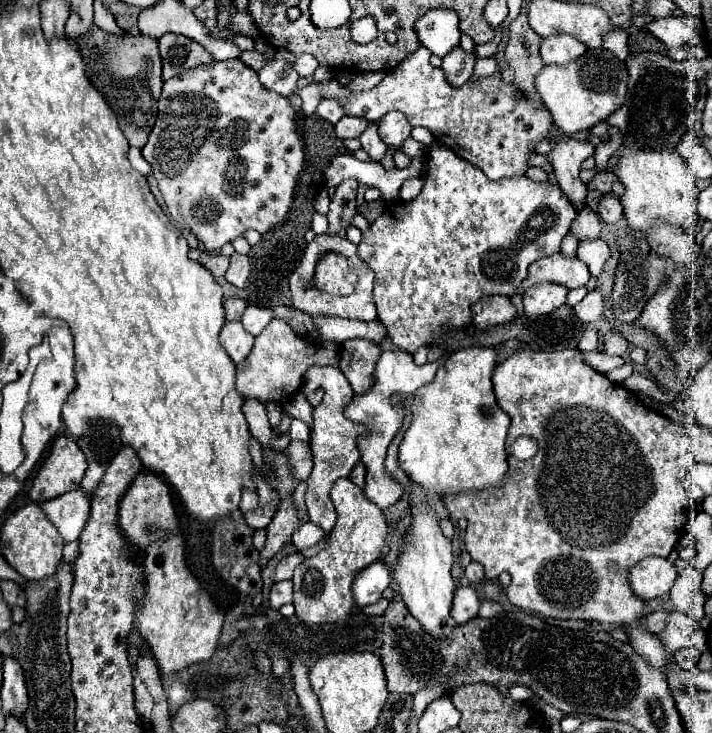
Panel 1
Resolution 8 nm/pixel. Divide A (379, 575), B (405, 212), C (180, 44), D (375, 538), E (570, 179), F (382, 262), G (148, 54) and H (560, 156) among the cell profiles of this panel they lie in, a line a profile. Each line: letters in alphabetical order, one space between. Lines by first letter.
A
B F
C
D
E H
G

